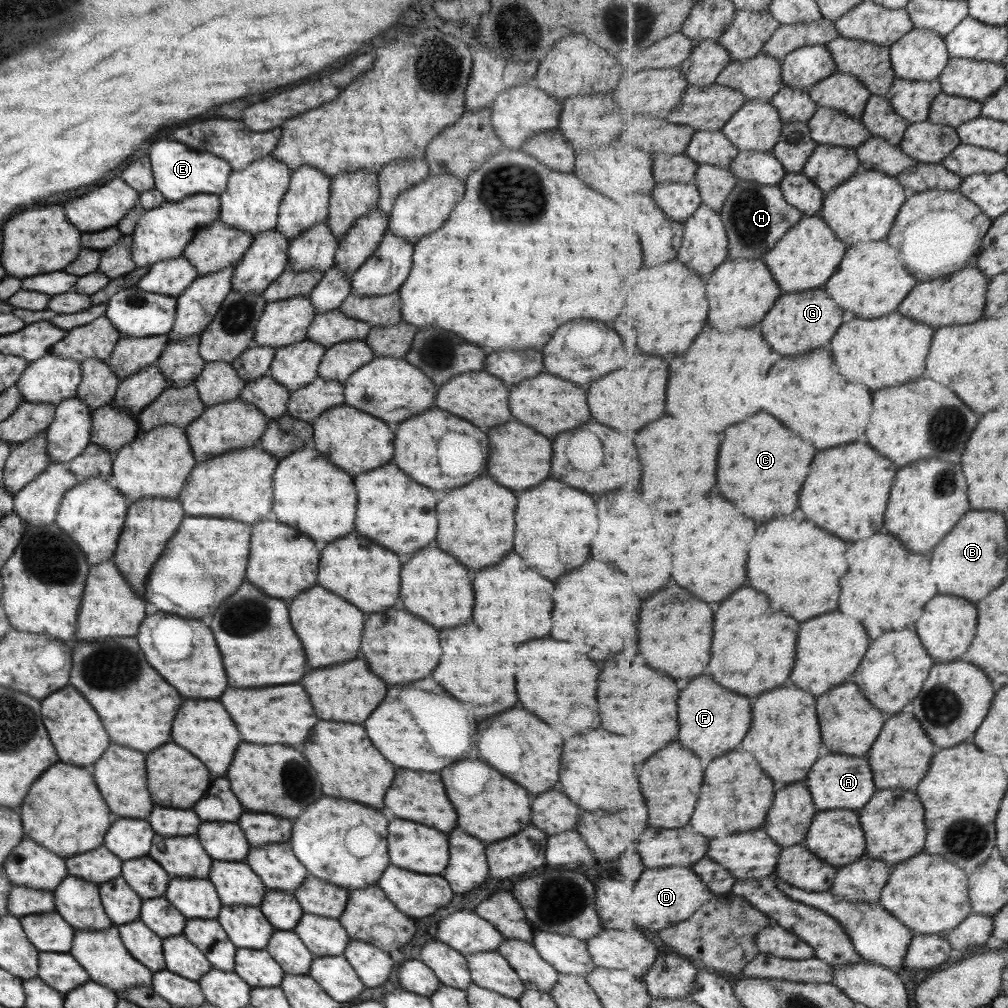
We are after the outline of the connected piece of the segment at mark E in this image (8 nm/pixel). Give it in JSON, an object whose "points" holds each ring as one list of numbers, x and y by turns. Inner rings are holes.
{"points":[[159,140,149,150,150,167,154,187,169,202,177,202,197,193,222,193,226,189,227,178,232,168,222,158,207,151,196,151,184,143,174,140]]}

